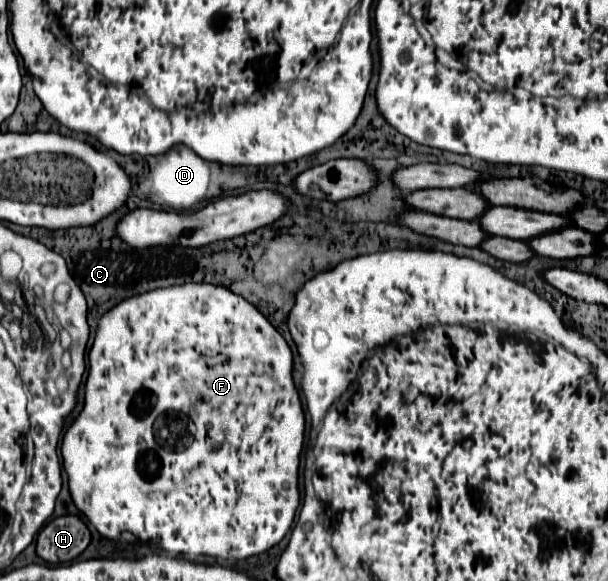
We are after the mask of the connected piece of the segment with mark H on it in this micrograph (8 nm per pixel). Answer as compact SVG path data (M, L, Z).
M79 516L53 518L37 538L37 554L51 564L75 560L89 544L91 534Z

